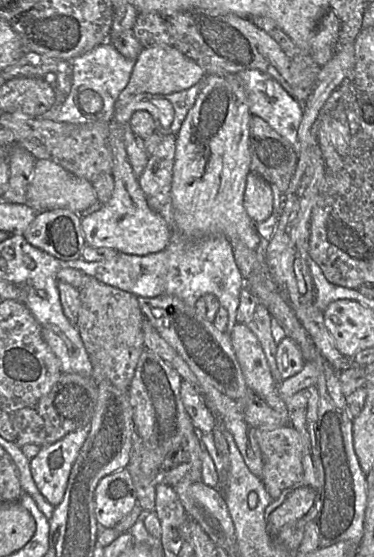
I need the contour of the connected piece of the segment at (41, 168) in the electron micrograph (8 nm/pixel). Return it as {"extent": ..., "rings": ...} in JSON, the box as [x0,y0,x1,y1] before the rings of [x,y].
{"extent":[25,160,97,215],"rings":[[[36,160],[26,192],[25,204],[27,206],[36,212],[66,209],[80,215],[96,202],[97,196],[91,182],[71,174],[51,160]]]}

